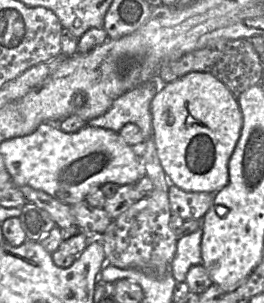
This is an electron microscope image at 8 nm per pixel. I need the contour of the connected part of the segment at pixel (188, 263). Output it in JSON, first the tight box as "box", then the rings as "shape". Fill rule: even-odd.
{"box":[170,228,202,283],"shape":[[[201,228],[189,235],[178,237],[176,253],[170,263],[171,274],[177,283],[185,282],[186,274],[191,267],[202,264],[201,239]]]}

